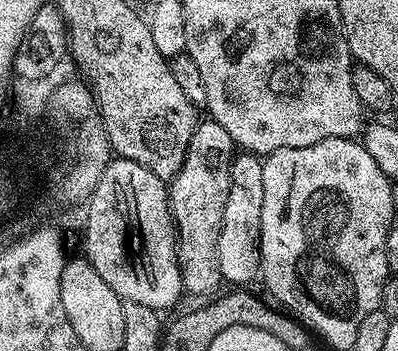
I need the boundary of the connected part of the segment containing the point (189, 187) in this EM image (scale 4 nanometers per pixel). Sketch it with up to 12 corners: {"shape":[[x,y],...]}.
{"shape":[[202,119],[167,184],[181,286],[223,284],[219,230],[235,145]]}

